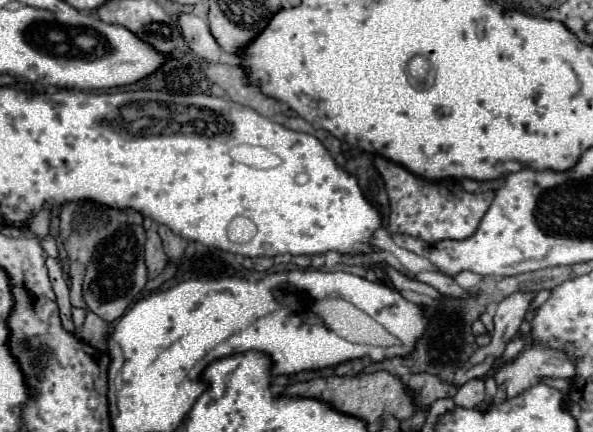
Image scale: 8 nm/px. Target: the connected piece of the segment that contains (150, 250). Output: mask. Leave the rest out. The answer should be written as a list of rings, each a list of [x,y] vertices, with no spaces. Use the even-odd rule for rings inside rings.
[[[155,230],[147,232],[147,244],[145,244],[145,264],[149,270],[149,278],[157,278],[163,268],[167,266],[167,256],[161,246],[161,238]]]

